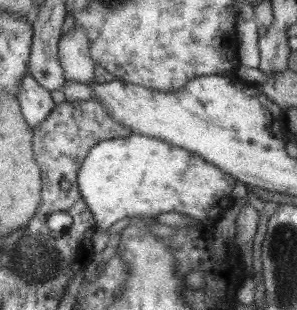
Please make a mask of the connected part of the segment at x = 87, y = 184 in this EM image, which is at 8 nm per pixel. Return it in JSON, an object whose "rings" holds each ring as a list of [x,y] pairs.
{"rings":[[[135,133],[96,142],[88,150],[76,172],[76,185],[80,197],[90,210],[95,226],[106,231],[122,217],[156,217],[166,211],[176,211],[200,221],[215,220],[232,205],[234,198],[230,193],[234,183],[235,179],[231,175],[220,171],[199,155],[159,139]]]}

